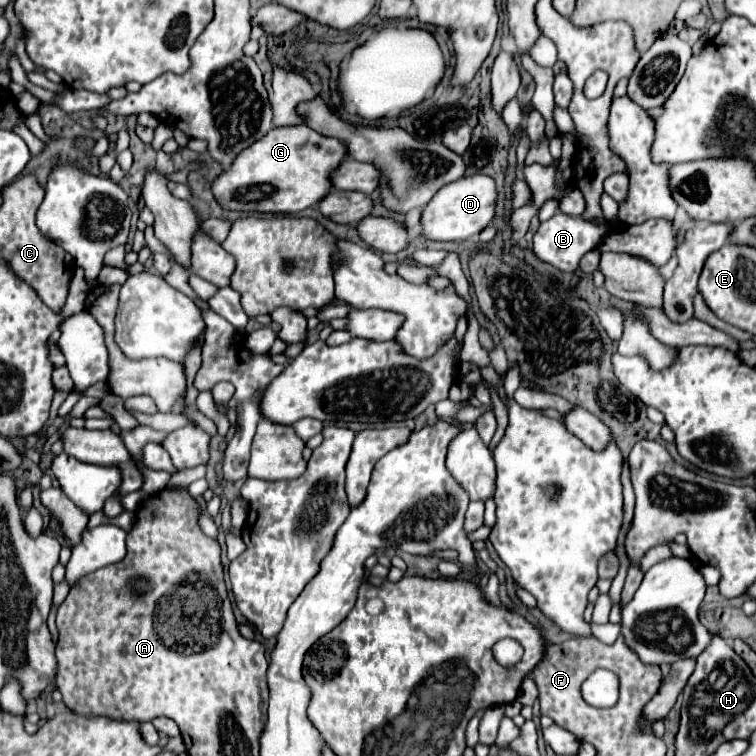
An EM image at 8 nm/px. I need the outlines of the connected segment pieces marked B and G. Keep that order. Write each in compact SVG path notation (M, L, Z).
M557 213L553 215L549 221L541 223L539 231L535 233L533 237L533 251L539 259L555 265L557 269L561 271L567 271L567 273L573 273L581 261L581 257L587 253L587 251L593 251L595 247L601 245L601 239L613 229L613 225L609 221L605 223L599 223L595 225L593 221L587 221L587 219L581 219L581 217L569 217L565 213Z
M307 125L271 129L261 141L239 153L237 161L213 183L215 199L225 209L261 213L299 213L317 205L333 189L331 175L349 155L345 141L325 137Z

